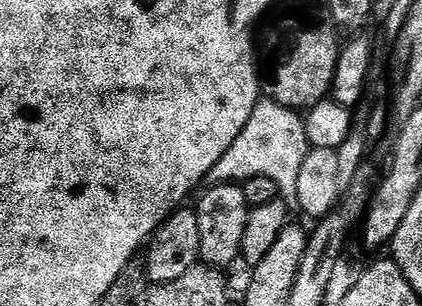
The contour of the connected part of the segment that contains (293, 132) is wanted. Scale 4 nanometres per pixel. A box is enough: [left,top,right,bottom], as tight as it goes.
[210,99,308,191]

